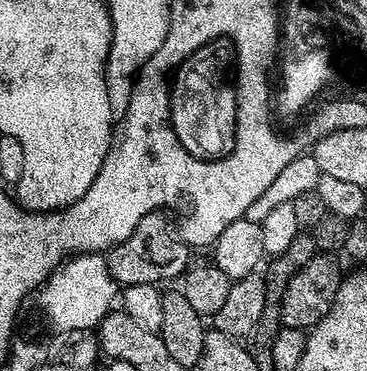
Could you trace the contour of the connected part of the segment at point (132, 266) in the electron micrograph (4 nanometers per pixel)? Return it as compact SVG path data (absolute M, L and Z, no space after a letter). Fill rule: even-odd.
M165 214L146 215L128 238L105 252L108 269L114 280L123 288L145 283L158 285L161 284L161 279L178 281L183 278L191 266L192 248L190 244L184 242L181 234L172 226L171 220L169 223L162 215Z

